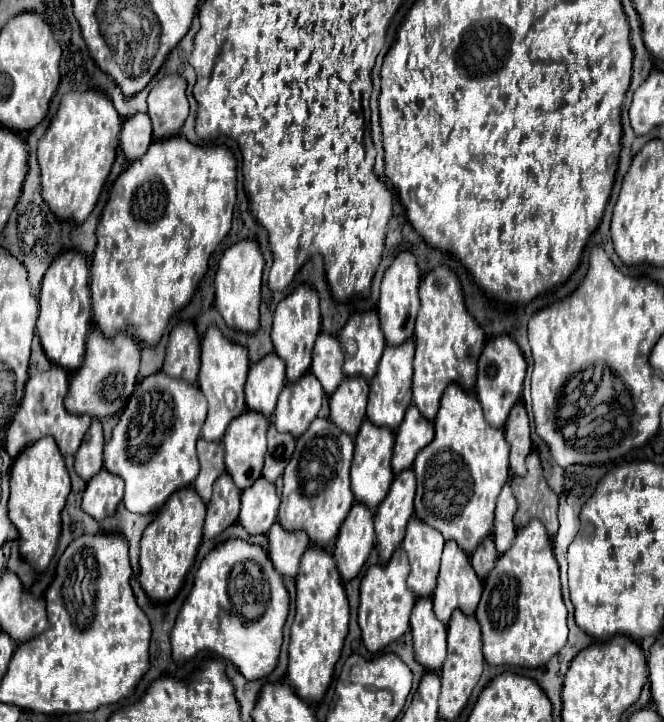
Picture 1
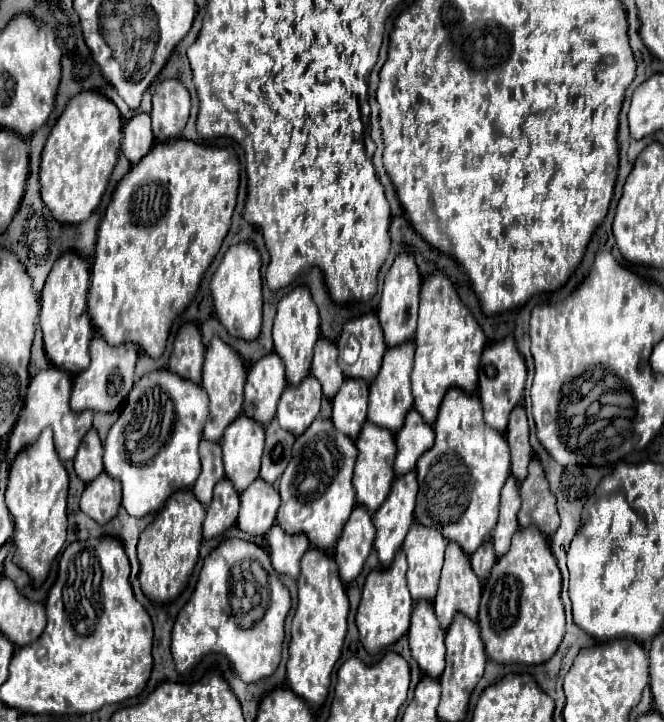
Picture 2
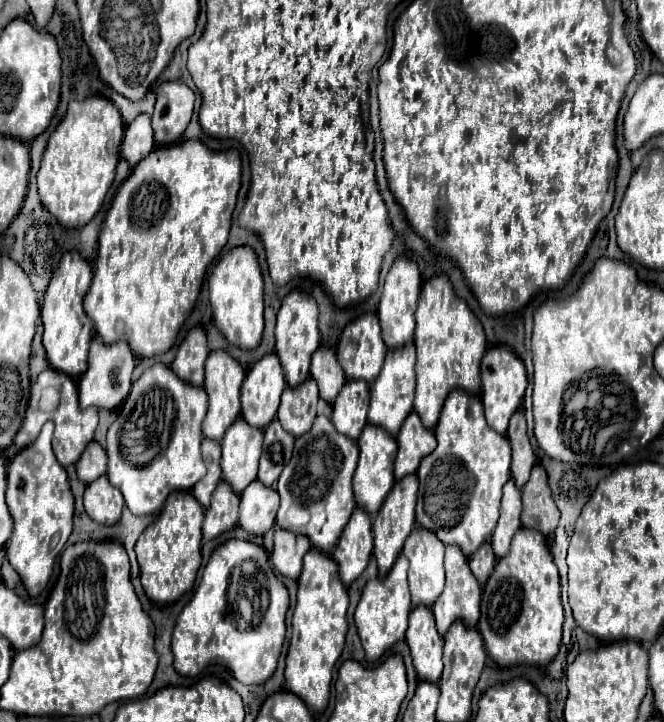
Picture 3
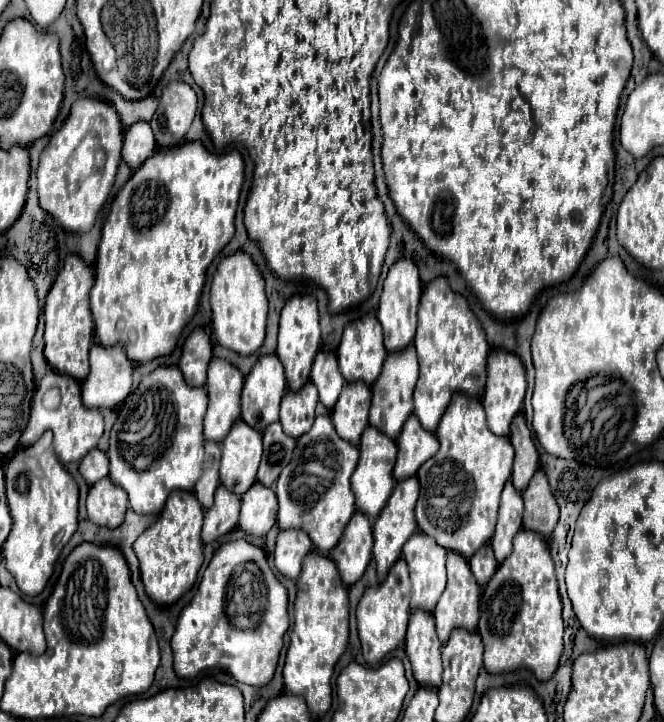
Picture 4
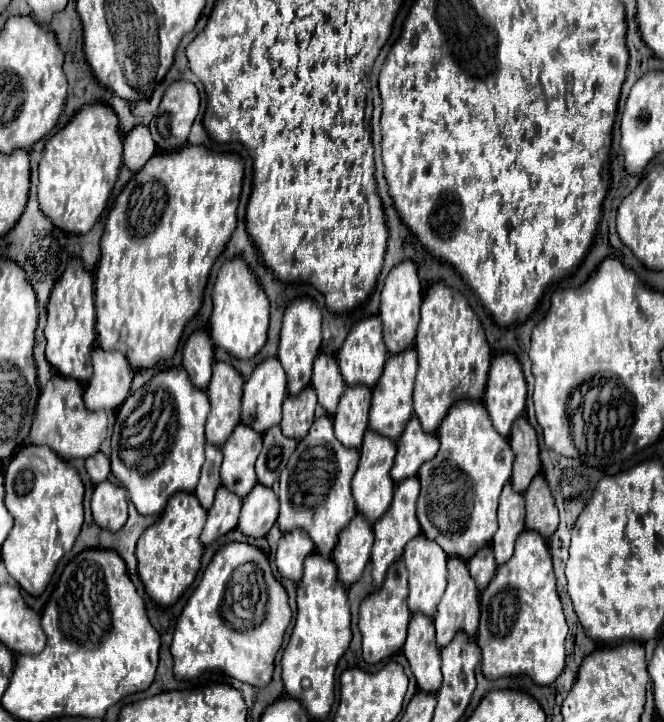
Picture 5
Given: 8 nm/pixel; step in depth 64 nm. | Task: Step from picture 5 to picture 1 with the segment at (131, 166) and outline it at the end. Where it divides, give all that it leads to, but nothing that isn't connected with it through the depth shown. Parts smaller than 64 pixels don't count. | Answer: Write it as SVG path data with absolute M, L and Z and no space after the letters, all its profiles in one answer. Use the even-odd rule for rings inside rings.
M148 114L126 118L120 132L120 148L128 160L138 160L152 142L152 126Z

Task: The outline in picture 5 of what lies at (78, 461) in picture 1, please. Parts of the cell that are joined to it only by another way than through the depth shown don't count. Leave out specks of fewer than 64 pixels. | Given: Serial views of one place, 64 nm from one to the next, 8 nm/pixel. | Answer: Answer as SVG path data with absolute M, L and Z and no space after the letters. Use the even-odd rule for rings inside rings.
M102 452L86 458L86 472L94 484L104 482L110 476L110 460Z

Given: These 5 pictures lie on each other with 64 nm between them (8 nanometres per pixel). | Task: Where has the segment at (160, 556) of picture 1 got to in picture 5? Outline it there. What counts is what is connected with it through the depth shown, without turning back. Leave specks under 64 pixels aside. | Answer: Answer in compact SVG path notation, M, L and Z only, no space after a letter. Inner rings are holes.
M176 492L158 518L156 524L146 528L136 546L138 574L144 582L148 596L160 606L172 606L180 594L194 582L200 570L202 544L200 532L206 522L206 510L198 504L198 498L190 492Z

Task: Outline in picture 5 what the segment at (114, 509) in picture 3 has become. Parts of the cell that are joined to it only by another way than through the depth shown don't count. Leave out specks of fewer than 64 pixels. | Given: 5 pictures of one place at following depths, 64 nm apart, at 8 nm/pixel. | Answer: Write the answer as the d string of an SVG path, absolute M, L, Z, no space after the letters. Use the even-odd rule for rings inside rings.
M110 480L96 484L92 494L92 516L102 530L120 530L128 518L126 490Z

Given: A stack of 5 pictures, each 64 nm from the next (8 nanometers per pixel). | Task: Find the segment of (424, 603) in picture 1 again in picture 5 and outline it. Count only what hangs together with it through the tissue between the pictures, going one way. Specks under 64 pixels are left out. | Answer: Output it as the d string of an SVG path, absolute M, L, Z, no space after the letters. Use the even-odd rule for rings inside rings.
M412 614L408 626L408 638L402 648L410 662L410 670L422 692L436 694L442 684L440 674L440 650L434 638L434 624L424 614Z

